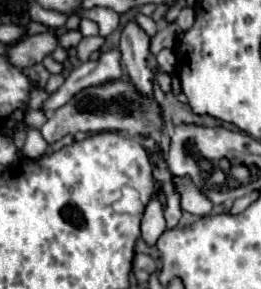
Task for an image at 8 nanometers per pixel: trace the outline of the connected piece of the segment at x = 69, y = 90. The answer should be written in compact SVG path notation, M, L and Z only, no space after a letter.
M113 48L109 52L103 52L97 60L83 62L77 66L65 80L65 84L49 96L49 100L43 104L43 110L57 110L63 104L67 104L79 90L87 86L101 86L103 82L113 82L115 78L123 76L123 66L121 66L121 50Z

